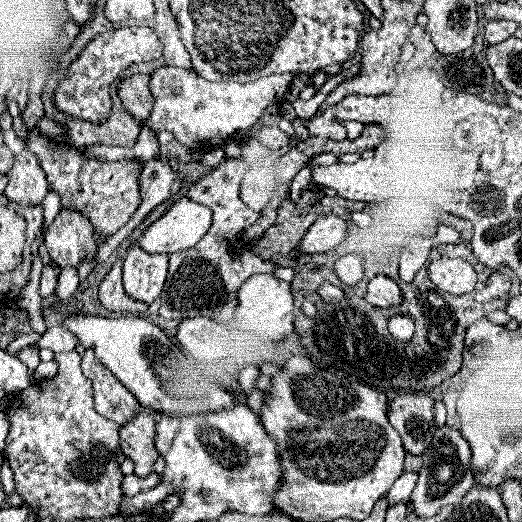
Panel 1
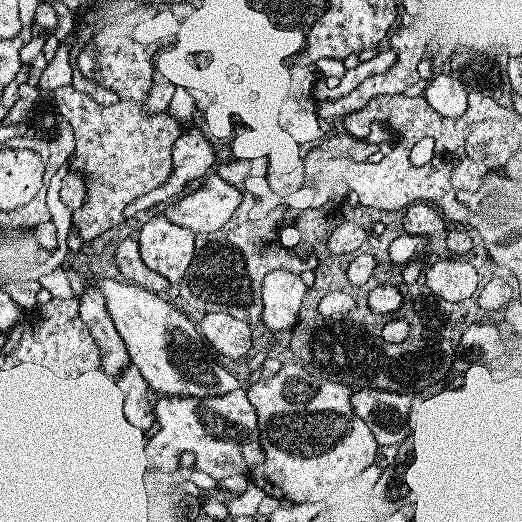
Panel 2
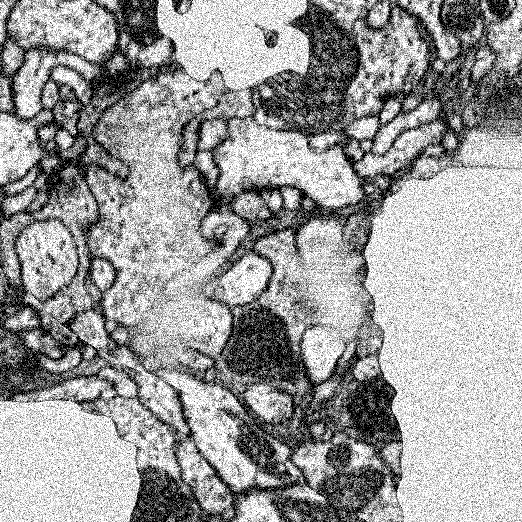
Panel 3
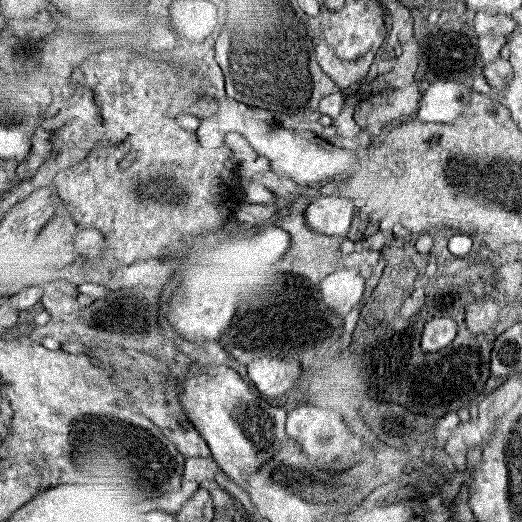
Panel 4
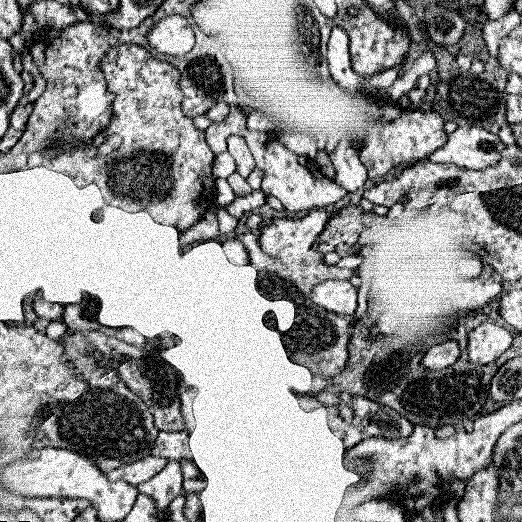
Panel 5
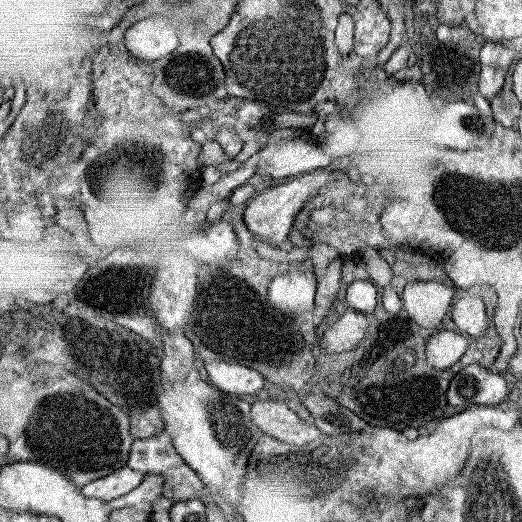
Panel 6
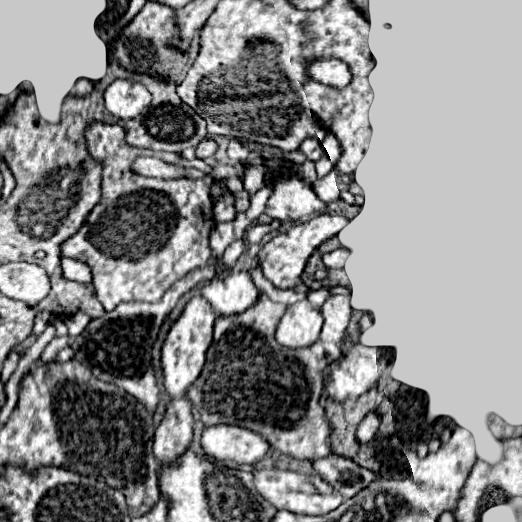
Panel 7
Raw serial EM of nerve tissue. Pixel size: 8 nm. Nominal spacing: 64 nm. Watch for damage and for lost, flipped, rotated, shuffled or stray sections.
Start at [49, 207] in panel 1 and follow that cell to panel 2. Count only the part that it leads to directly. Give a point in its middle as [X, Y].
[61, 216]

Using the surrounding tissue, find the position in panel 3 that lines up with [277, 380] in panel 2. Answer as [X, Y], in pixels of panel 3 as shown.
[319, 443]

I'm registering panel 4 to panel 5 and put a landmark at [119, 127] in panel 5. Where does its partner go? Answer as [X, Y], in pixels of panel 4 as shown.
[137, 140]

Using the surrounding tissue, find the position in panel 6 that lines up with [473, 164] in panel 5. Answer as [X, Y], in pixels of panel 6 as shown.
[456, 143]

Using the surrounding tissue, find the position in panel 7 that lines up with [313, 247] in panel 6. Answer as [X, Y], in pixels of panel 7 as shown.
[322, 287]

